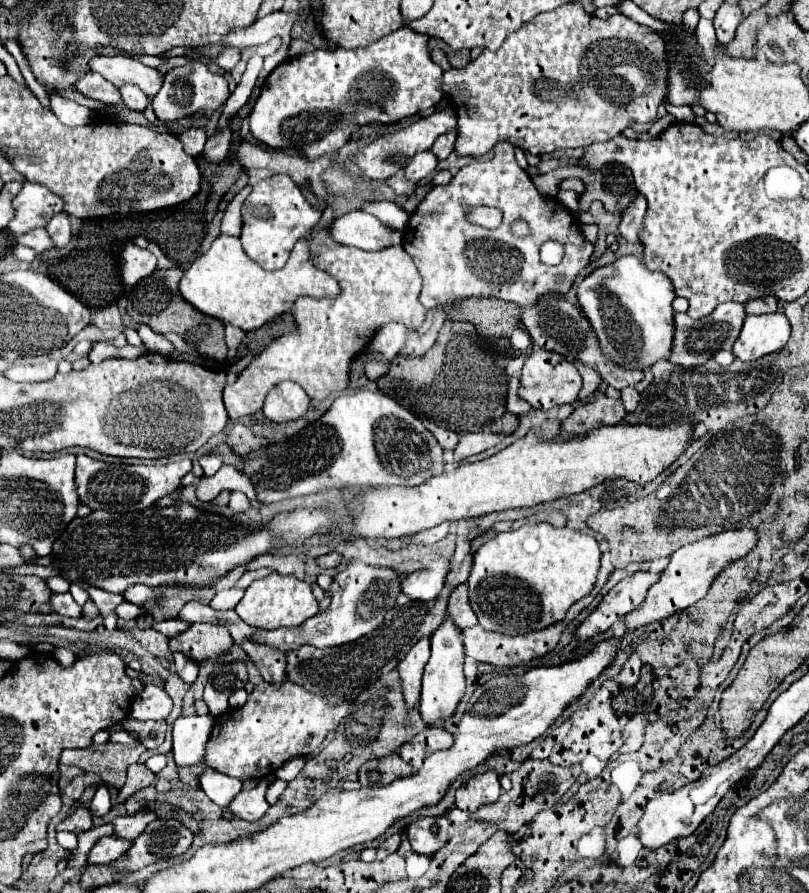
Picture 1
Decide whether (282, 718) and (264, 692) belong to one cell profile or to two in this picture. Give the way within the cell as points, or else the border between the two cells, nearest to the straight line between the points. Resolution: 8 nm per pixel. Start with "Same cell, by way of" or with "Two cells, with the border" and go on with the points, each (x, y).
Same cell, by way of (268, 710)

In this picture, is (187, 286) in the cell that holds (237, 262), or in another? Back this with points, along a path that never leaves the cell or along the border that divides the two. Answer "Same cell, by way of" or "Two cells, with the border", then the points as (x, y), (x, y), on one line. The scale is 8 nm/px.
Same cell, by way of (212, 283)

